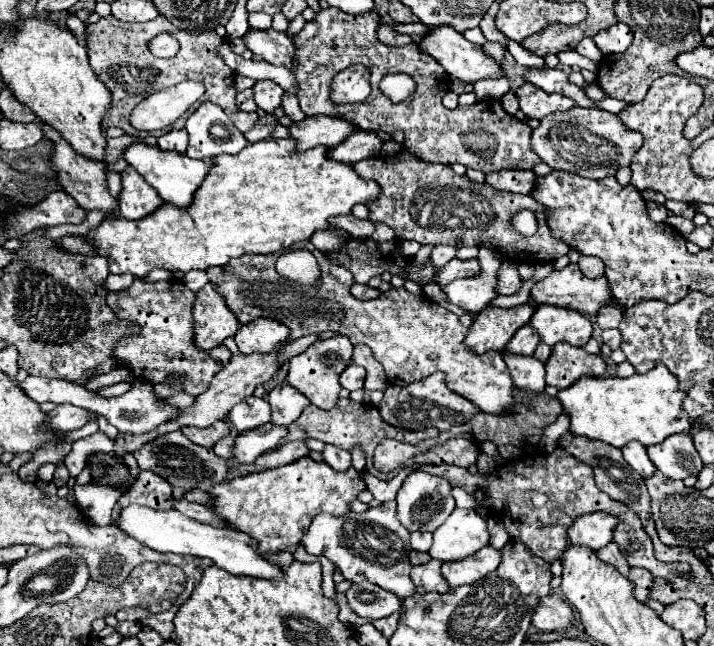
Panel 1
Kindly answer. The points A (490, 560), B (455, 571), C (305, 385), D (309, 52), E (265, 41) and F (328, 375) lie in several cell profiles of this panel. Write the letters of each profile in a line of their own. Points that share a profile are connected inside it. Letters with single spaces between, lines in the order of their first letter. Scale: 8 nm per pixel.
A B
C F
D
E

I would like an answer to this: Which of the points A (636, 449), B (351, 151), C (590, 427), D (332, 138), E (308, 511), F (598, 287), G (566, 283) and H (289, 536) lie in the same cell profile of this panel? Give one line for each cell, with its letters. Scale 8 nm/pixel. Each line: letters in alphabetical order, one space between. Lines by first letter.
A
B
C
D
E H
F G

